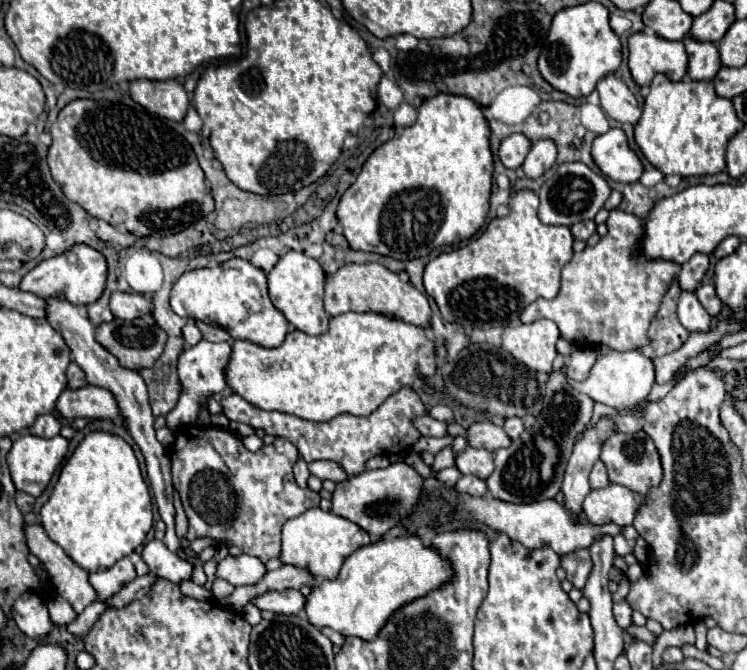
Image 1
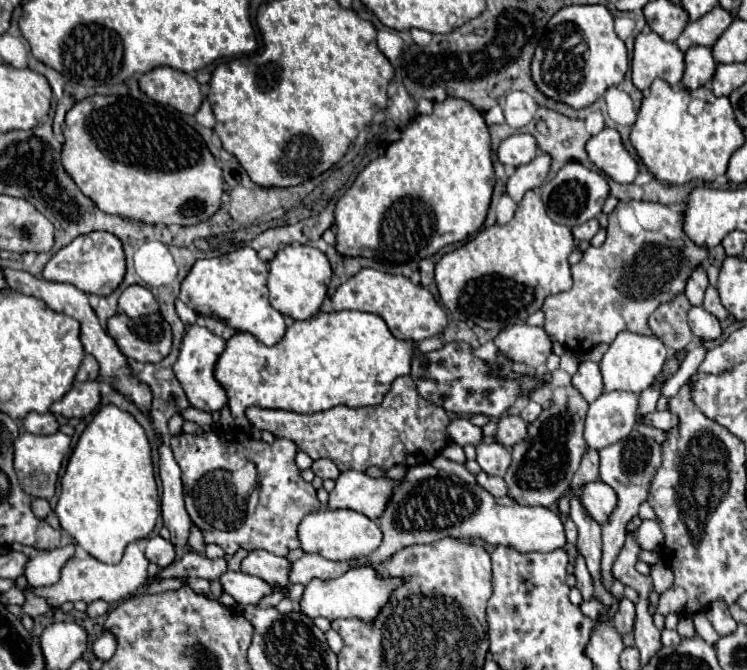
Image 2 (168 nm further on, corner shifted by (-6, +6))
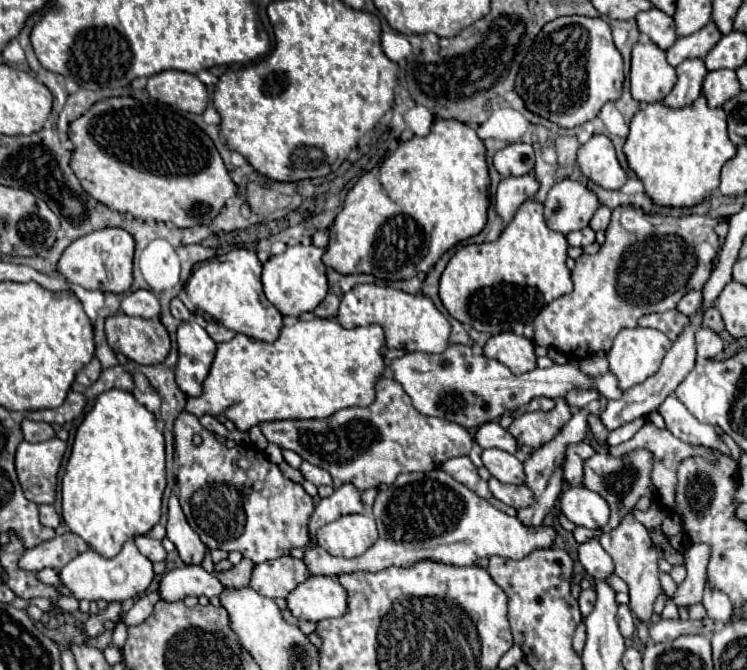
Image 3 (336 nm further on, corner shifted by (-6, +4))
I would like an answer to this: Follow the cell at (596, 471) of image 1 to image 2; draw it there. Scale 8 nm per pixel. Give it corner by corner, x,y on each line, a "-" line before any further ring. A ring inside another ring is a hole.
588,450
584,456
582,456
582,462
580,462
580,468
578,472
574,474
572,478
572,490
588,484
588,482
596,482
598,480
598,452
596,450

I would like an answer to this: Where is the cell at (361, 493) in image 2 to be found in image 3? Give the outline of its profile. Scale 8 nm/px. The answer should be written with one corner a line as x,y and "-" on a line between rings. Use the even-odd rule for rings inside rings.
346,482
340,488
336,488
332,496
322,498
322,502
316,506
310,518
310,534
314,534
328,522
334,522
338,516
364,514
364,512
366,506
362,502
362,492
352,482

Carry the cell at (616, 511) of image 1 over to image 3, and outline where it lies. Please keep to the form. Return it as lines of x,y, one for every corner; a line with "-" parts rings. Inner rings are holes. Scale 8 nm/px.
584,486
566,488
560,496
560,510
564,516
576,526
584,528
604,528
610,516
610,508
606,500

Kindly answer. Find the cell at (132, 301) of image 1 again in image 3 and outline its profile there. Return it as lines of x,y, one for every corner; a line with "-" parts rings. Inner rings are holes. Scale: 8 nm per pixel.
136,290
122,298
122,312
128,316
140,318
156,318
160,314
160,304
154,292
150,290

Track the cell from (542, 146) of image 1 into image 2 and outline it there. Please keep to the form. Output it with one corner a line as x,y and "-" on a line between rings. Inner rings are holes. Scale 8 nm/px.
540,154
530,164
524,164
520,168
516,168
516,172
506,182
506,194
514,202
520,202
524,192
536,190
536,188
542,186
542,182
548,176
548,168
550,168
548,154

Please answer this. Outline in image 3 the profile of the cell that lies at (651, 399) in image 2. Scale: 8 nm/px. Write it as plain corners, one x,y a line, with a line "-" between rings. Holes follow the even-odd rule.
648,416
644,418
638,418
638,420
634,420
632,424
624,424
624,426
620,426
618,430
614,430
610,436
608,436
608,444
610,446
618,446
618,444
622,444
622,442
628,442
628,440
632,440
632,436
642,428
642,424
646,424
648,422

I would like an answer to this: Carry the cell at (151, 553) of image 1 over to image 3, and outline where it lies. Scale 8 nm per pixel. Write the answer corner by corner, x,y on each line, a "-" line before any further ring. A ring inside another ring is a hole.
138,536
138,538
134,538
134,544
138,546
138,550
150,562
162,562
162,560
166,560
166,550
164,550
164,546
162,546
160,540
154,540
150,536

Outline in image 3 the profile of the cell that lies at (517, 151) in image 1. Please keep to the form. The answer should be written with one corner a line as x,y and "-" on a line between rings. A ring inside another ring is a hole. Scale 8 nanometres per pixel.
524,142
508,144
494,154
494,168
500,176
522,176
534,170
534,148

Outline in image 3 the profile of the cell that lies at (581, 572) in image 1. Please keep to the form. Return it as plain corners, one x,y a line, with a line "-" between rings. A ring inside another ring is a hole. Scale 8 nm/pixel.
594,588
582,590
578,602
580,602
580,612
582,612
582,616
588,616
588,614
592,612
592,608
594,608
594,602
596,602
596,592
594,592

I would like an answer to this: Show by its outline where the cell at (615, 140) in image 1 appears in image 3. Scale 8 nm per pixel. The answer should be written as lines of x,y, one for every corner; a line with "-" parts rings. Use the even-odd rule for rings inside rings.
604,134
592,136
592,140
580,146
578,164
582,172
602,188
618,190
626,184
628,176
616,158
614,144

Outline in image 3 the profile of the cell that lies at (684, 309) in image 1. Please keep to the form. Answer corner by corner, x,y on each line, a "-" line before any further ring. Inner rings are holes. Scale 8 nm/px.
700,326
696,332
696,350
704,358
714,358
716,354
722,352
722,340
708,326

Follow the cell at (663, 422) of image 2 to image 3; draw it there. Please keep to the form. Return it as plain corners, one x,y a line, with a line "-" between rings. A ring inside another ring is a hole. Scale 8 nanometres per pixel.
668,396
662,406
658,408
658,412
662,414
666,428
680,440
688,442
688,444
698,444
698,446
706,446
706,448
716,448
724,454
730,454
728,446
718,438
718,432
714,430
714,426
702,424
698,422
688,408
674,396

